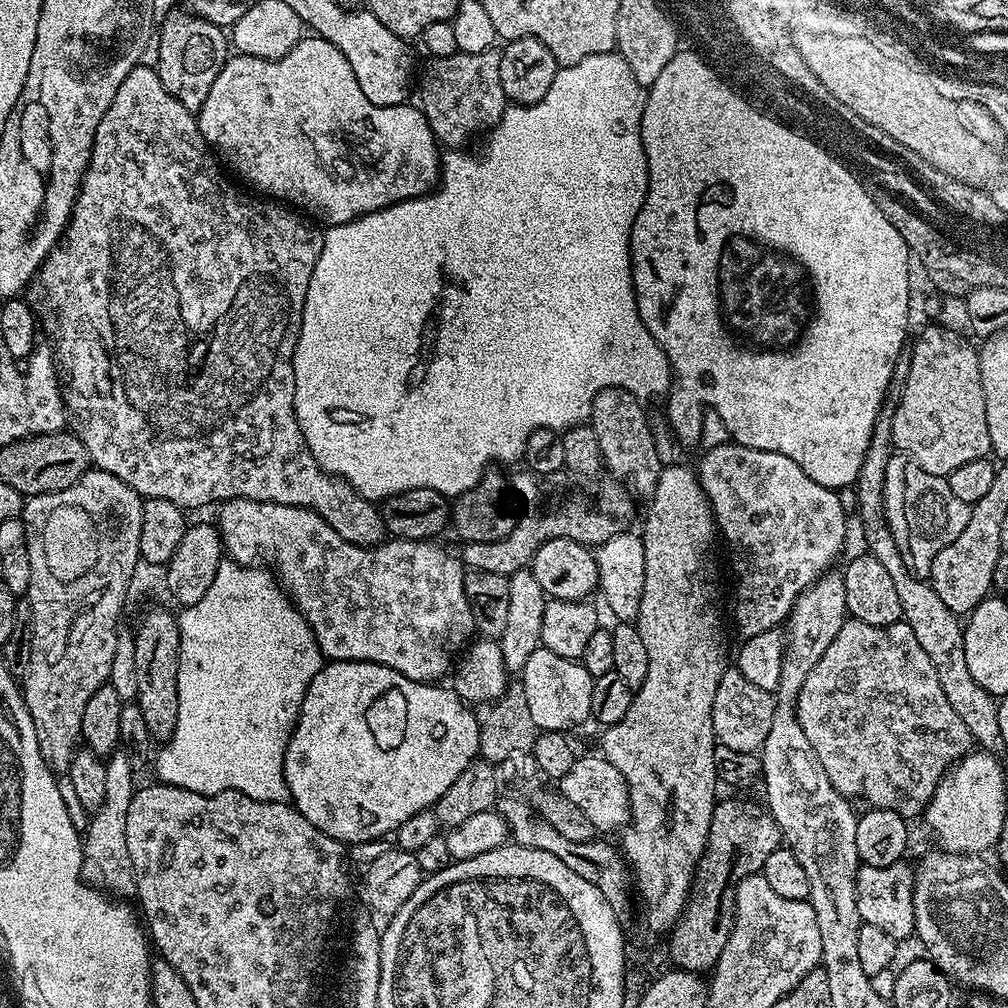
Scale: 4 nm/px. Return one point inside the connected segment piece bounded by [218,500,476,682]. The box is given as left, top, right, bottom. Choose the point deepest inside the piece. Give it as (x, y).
(402, 605)

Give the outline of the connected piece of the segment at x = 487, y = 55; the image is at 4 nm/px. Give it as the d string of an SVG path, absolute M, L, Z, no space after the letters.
M497 47L481 54L456 52L446 58L433 57L418 80L418 104L437 141L448 148L463 147L478 132L495 128L508 107L502 88L501 51Z

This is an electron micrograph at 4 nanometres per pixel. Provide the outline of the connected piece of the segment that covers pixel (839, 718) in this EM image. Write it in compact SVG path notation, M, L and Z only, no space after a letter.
M851 618L845 620L842 630L834 634L834 642L826 646L826 654L818 658L818 666L814 666L814 670L810 670L810 675L806 677L798 694L796 713L802 730L806 730L806 738L810 738L810 746L814 746L814 754L818 754L818 762L822 762L822 770L826 770L826 778L830 778L838 794L849 798L861 796L872 803L869 805L873 809L885 808L902 818L913 818L916 815L919 817L934 798L940 780L974 748L970 730L966 730L966 722L962 722L962 717L954 711L954 706L950 706L946 693L942 690L942 682L938 682L938 670L934 670L926 650L922 650L918 638L914 638L914 630L903 622L890 626L870 626L870 622L858 622Z

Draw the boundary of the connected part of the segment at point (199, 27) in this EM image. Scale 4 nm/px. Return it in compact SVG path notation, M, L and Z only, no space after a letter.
M191 10L179 11L170 13L165 18L164 25L161 28L159 25L158 40L160 36L160 49L156 52L154 67L157 74L160 75L162 86L166 86L168 93L174 98L178 98L178 102L182 102L182 106L186 106L186 110L196 114L199 113L202 102L206 102L206 94L210 94L210 86L214 86L214 78L218 78L222 66L228 61L230 40L225 29L219 28L214 22L196 15Z

